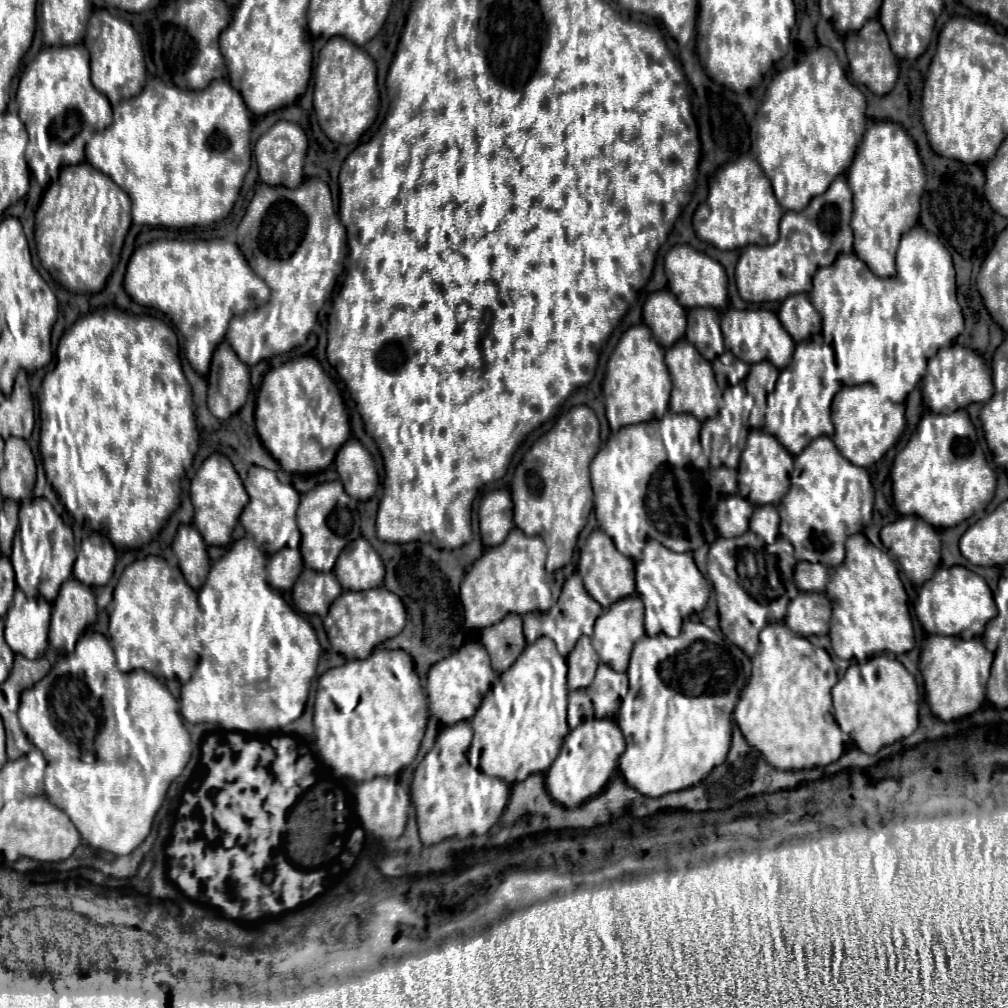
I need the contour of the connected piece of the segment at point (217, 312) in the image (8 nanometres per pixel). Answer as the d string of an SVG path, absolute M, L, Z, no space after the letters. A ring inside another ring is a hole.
M222 238L161 239L136 248L126 268L124 288L134 302L156 308L172 320L184 336L190 366L202 376L208 374L212 352L224 340L230 320L270 300L268 286L254 274L238 244Z

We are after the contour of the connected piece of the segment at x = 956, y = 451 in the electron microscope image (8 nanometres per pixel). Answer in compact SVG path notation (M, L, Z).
M956 410L952 414L924 414L910 442L896 454L890 478L896 510L904 516L920 516L922 520L928 520L928 524L932 524L934 528L952 528L970 518L976 510L980 510L994 498L996 490L996 474L986 462L986 456L978 444L976 430L966 410Z

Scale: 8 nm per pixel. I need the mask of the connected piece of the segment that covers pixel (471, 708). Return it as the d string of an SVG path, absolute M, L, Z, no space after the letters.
M480 642L464 644L452 656L436 662L428 672L426 692L428 692L430 714L434 714L446 726L452 726L460 720L470 720L494 680L496 672L490 666L488 652L484 652L484 646Z

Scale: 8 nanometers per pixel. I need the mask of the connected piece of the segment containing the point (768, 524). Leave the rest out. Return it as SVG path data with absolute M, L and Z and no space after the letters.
M756 506L754 508L754 516L750 520L750 530L756 532L756 536L760 536L766 544L774 544L778 538L778 524L780 524L780 516L776 506Z

